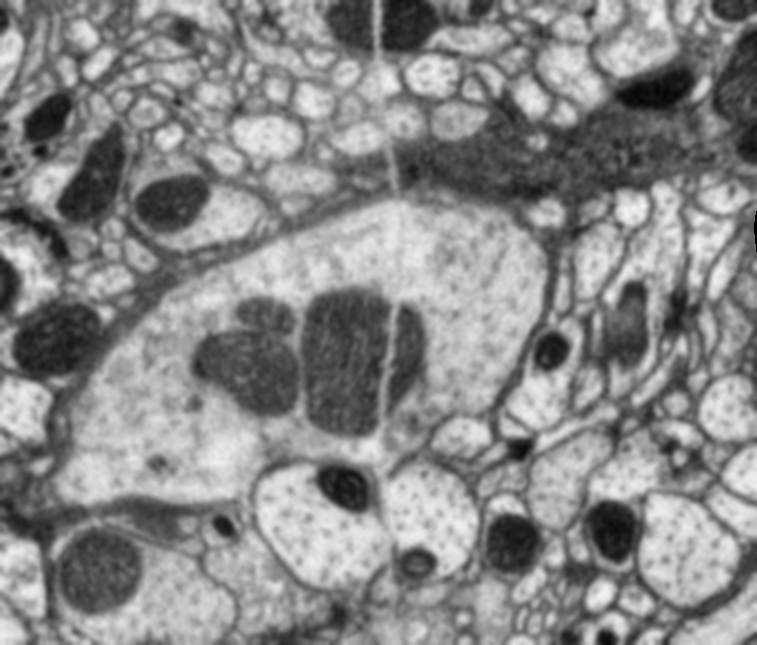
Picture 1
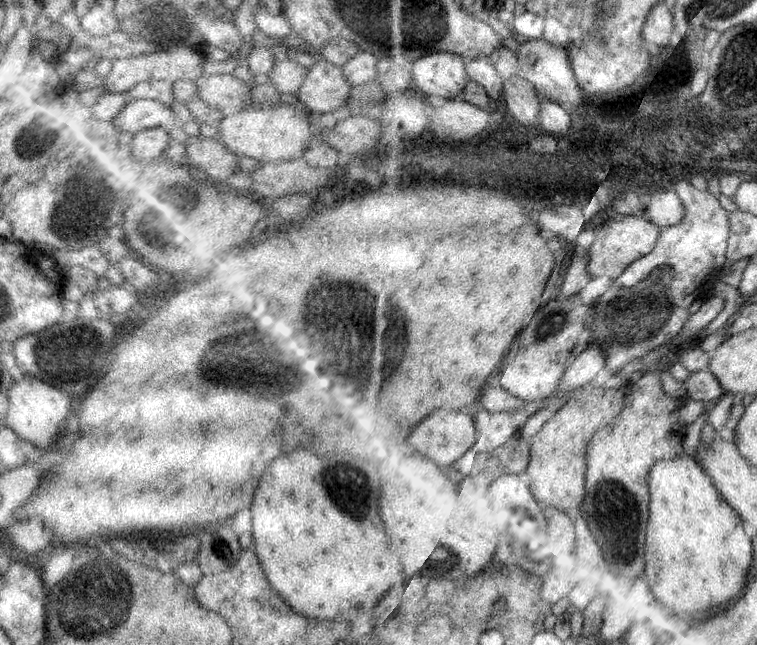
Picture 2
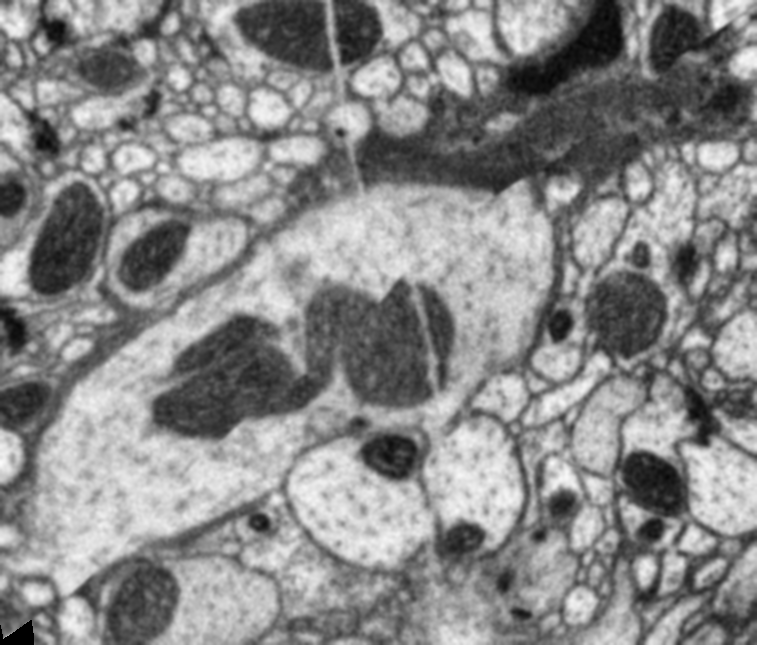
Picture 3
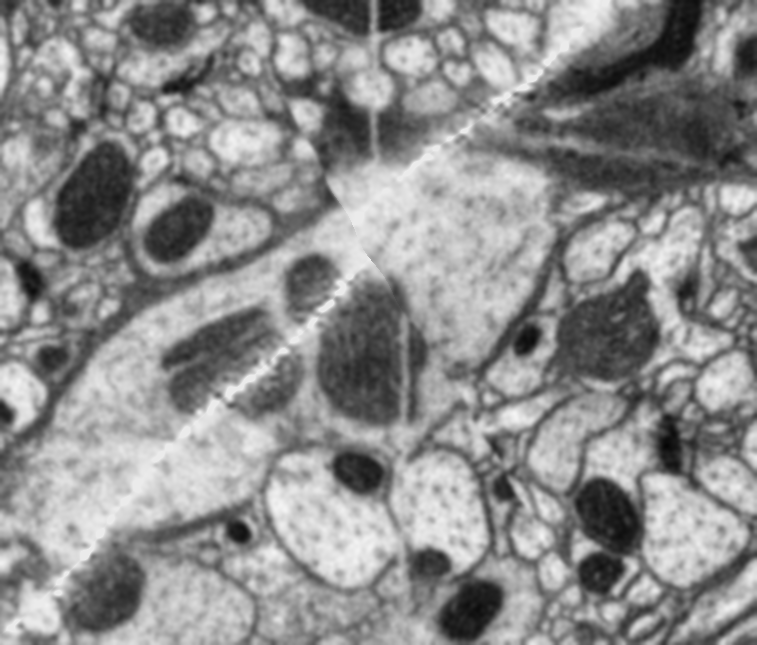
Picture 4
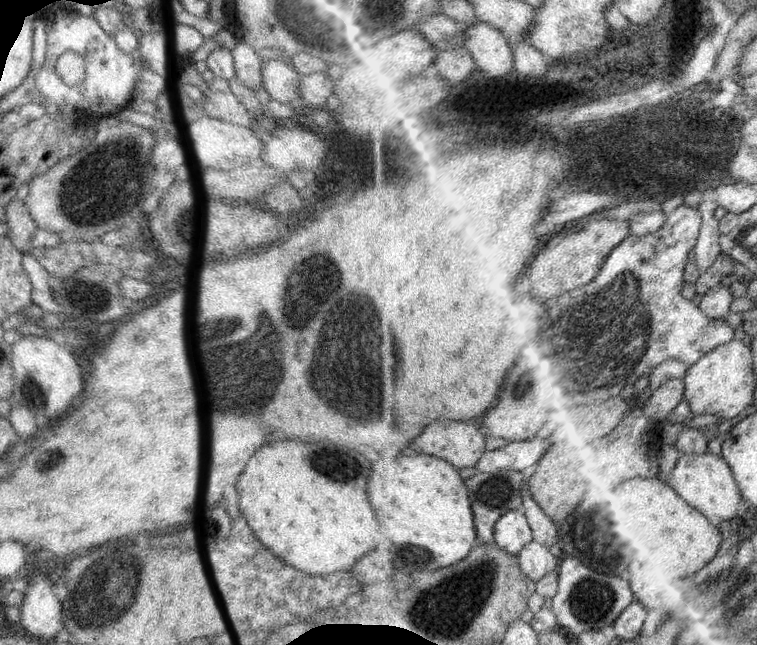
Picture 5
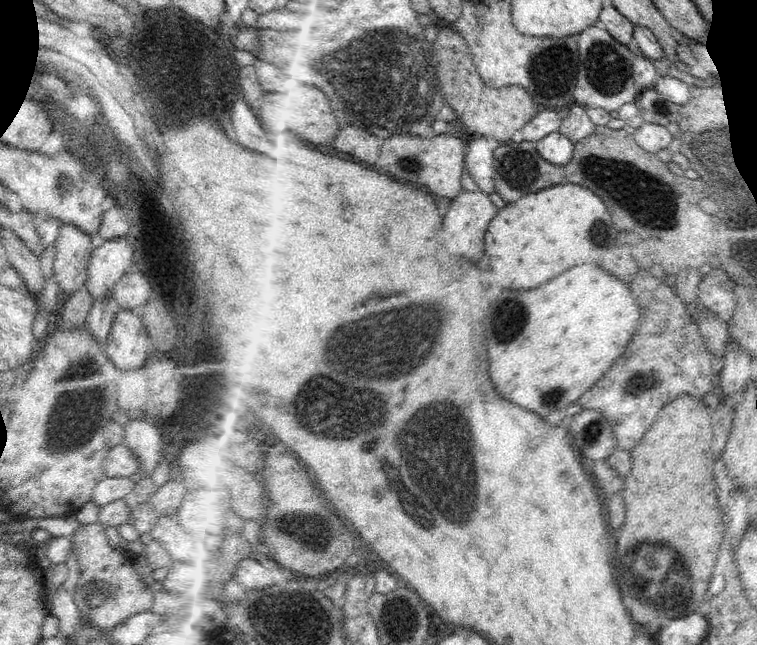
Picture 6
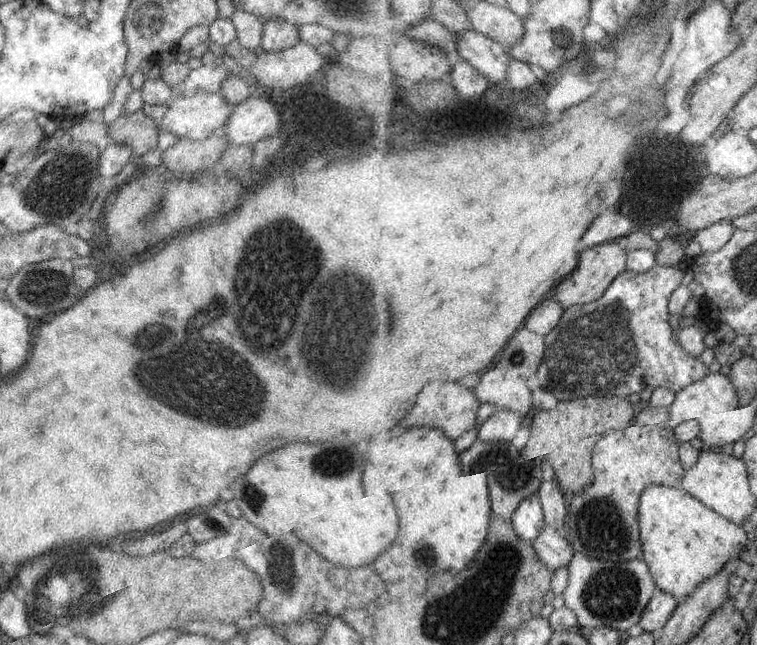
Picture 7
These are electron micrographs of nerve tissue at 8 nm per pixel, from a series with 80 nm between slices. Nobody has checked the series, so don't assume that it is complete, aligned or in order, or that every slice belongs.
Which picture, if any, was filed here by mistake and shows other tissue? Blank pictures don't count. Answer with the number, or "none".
none

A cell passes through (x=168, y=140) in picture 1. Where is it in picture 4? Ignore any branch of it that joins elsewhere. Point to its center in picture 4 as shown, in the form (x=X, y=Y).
(x=152, y=162)

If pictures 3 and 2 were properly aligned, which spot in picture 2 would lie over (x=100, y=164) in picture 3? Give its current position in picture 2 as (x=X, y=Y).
(x=123, y=113)

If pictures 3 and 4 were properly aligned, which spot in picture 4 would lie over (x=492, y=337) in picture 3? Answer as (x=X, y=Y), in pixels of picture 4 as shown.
(x=453, y=341)

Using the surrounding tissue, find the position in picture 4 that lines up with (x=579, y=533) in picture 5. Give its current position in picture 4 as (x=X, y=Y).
(x=583, y=504)

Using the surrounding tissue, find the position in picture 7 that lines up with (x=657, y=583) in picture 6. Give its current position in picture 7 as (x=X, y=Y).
(x=57, y=589)

